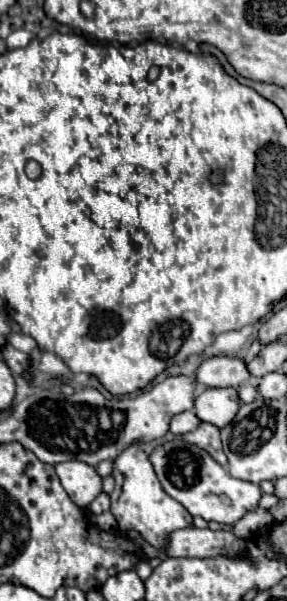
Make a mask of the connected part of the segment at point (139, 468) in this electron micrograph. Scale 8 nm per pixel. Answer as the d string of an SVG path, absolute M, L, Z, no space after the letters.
M153 441L153 443L135 443L135 445L127 447L127 449L115 459L115 463L113 463L113 477L117 479L117 487L115 487L115 491L111 493L111 513L115 515L115 519L117 519L117 523L119 523L119 529L123 529L123 531L135 529L135 531L139 531L139 535L141 535L147 543L151 543L153 547L157 547L157 549L163 551L167 535L169 535L171 531L175 531L175 529L189 527L193 517L185 511L185 507L183 507L181 503L177 503L175 499L171 499L171 497L163 491L163 487L161 487L161 483L159 483L159 479L157 479L157 475L155 475L155 471L153 471L153 465L149 463L149 455L153 453L153 447L157 447L157 443L159 443L159 441Z

